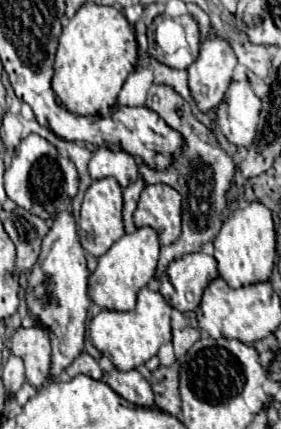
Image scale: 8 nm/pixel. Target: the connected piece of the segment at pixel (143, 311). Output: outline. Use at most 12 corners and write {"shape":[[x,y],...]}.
{"shape":[[143,287],[133,311],[101,311],[93,347],[131,371],[171,341],[171,307]]}

